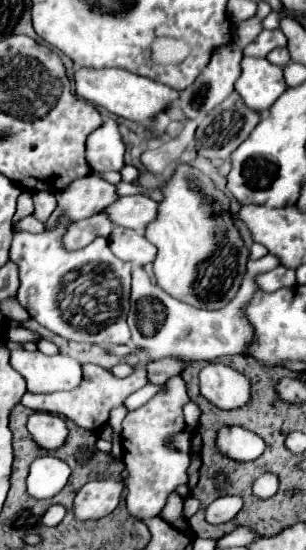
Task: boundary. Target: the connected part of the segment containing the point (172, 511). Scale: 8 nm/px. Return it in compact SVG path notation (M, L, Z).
M175 492L169 496L167 508L161 512L161 518L167 520L169 524L173 524L175 528L181 528L181 530L187 528L189 530L189 524L183 520L183 500Z

